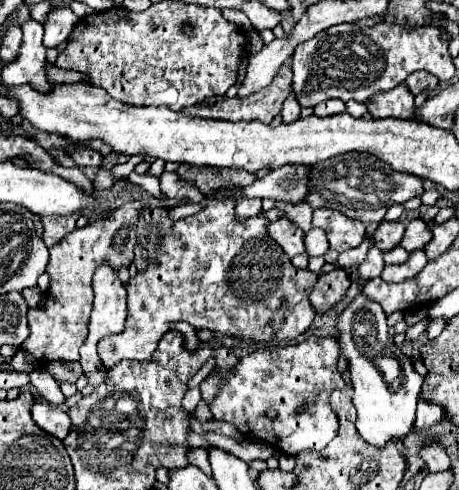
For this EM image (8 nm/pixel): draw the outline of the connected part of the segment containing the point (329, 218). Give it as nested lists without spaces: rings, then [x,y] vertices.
[[[315,209],[313,227],[321,227],[327,233],[331,249],[339,253],[361,245],[361,241],[365,239],[365,225],[361,221],[353,221],[333,209]]]

